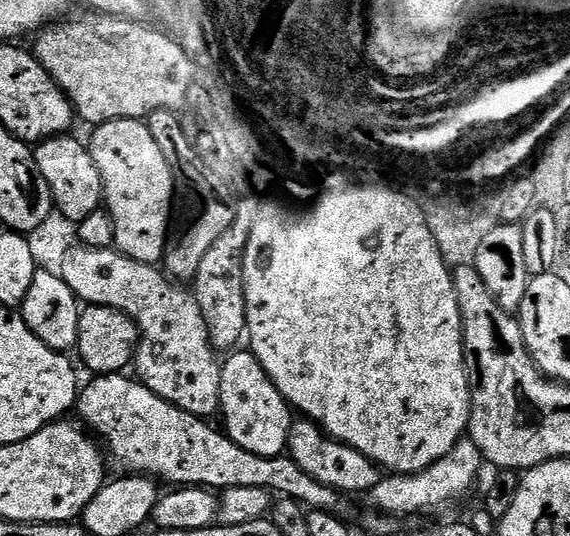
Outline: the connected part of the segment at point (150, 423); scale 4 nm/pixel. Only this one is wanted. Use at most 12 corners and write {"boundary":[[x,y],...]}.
{"boundary":[[129,374],[75,405],[108,455],[169,486],[265,488],[306,509],[342,493],[288,455],[243,450]]}

